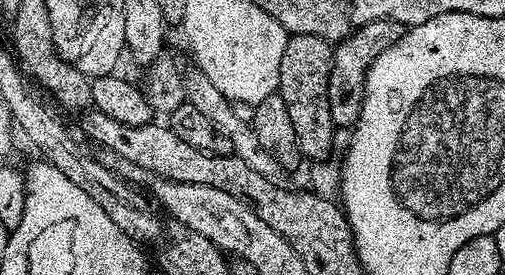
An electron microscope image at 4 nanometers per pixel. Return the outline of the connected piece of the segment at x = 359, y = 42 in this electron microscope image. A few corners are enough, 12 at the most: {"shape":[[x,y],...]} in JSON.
{"shape":[[389,18],[361,23],[333,47],[328,104],[353,127],[372,60],[400,40]]}

